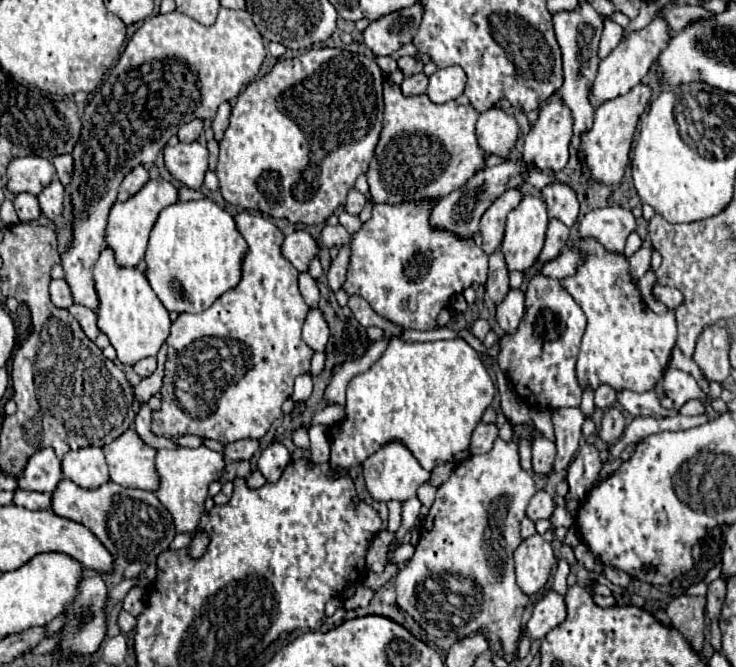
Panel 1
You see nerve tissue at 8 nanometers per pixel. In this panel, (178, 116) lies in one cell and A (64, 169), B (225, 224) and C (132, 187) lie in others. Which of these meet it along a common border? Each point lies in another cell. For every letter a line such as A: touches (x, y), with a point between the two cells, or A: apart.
A: touches (73, 170)
B: apart
C: touches (125, 176)

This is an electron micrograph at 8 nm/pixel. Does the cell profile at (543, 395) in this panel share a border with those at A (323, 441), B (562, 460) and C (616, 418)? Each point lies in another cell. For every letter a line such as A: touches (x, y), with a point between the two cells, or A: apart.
A: apart
B: touches (565, 406)
C: apart

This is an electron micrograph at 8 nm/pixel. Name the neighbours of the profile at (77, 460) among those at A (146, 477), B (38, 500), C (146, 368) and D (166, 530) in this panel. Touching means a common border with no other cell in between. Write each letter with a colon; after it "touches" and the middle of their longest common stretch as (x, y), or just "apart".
A: touches (106, 463)
B: apart
C: apart
D: touches (84, 487)

